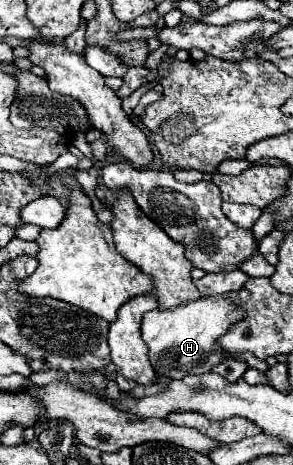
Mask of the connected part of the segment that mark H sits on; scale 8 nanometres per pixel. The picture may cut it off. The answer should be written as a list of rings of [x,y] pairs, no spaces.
[[[223,295],[201,297],[169,311],[153,309],[145,313],[141,331],[143,341],[149,347],[149,359],[155,373],[165,379],[181,379],[185,375],[209,373],[217,363],[223,361],[223,353],[217,347],[217,339],[225,335],[227,329],[241,317],[243,313]]]

